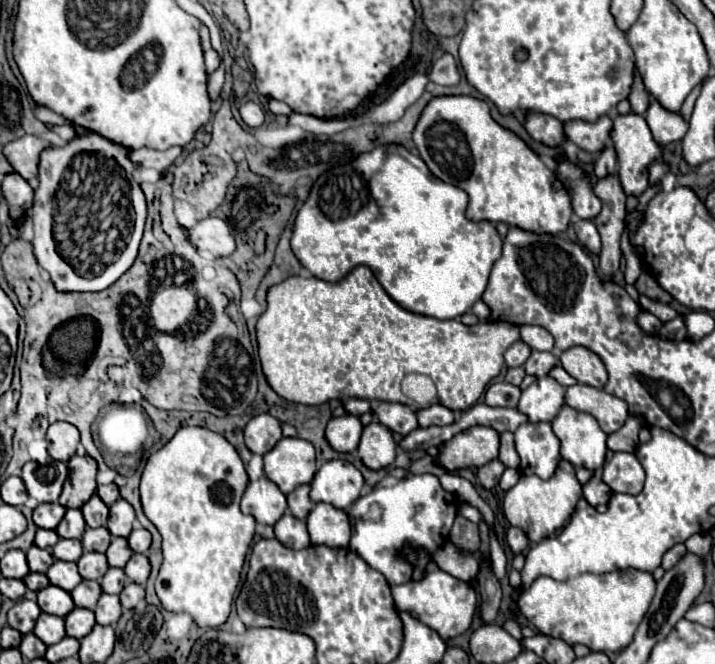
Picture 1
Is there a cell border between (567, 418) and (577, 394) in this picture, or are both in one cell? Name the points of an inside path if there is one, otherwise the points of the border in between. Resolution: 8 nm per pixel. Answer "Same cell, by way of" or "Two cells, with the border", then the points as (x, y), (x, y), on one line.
Two cells, with the border (565, 404), (576, 411), (592, 415), (598, 421), (602, 431), (610, 437)

